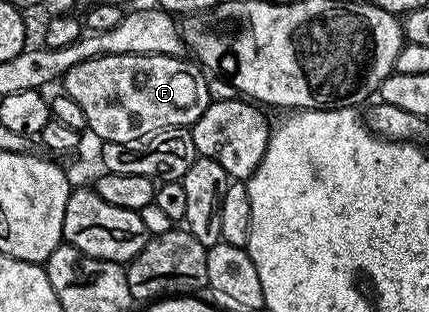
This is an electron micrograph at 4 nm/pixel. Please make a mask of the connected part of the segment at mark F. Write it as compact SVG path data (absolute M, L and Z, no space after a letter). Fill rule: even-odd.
M101 55L72 65L72 69L62 76L60 87L72 101L76 101L76 105L80 105L80 109L84 109L89 134L94 134L102 143L123 143L136 141L136 137L144 137L156 129L193 127L212 101L205 77L197 62L177 55Z

